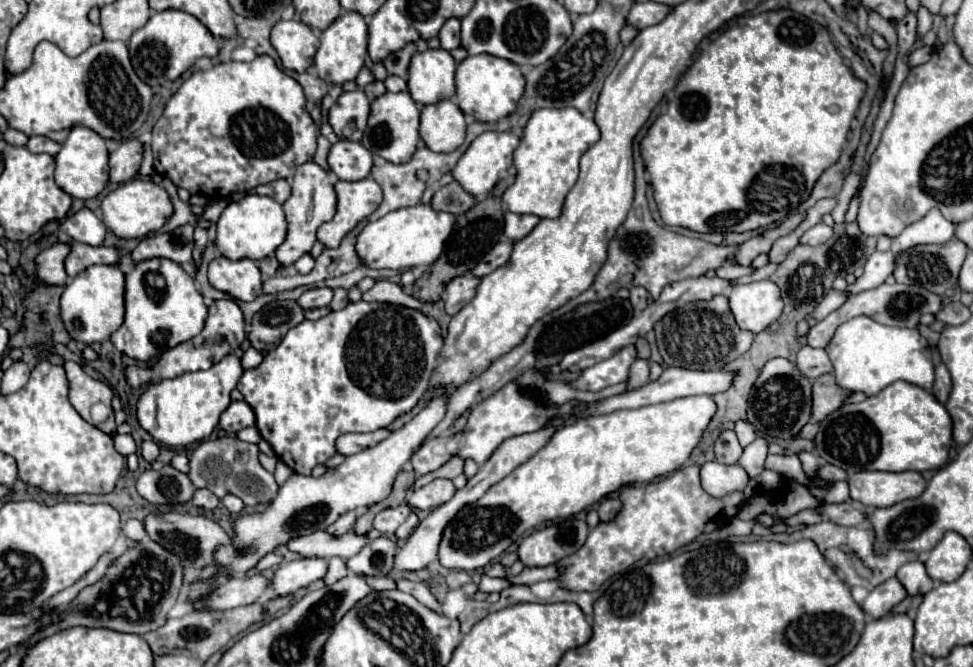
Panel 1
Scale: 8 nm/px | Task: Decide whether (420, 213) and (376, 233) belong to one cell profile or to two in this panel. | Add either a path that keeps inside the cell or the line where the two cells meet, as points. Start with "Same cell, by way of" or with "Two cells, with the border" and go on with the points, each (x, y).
Same cell, by way of (399, 233)

